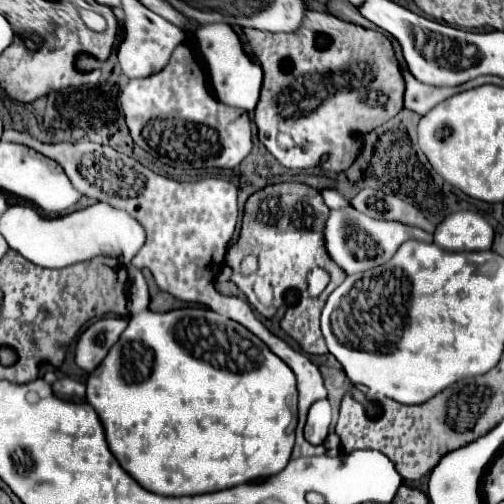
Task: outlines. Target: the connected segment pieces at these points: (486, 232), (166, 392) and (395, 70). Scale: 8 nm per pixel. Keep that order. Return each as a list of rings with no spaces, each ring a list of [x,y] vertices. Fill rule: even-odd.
[[[459,210],[437,226],[435,244],[449,252],[489,250],[493,244],[493,228],[477,212]]]
[[[129,266],[129,282],[127,282],[127,308],[131,312],[129,324],[117,344],[109,350],[105,360],[89,374],[87,378],[87,402],[95,408],[95,412],[101,418],[101,424],[107,434],[107,442],[115,458],[119,460],[121,468],[129,472],[145,490],[161,496],[195,496],[195,494],[207,494],[207,492],[217,492],[225,488],[239,486],[243,482],[257,480],[261,476],[273,476],[281,472],[293,450],[293,436],[295,436],[295,426],[297,426],[297,386],[295,386],[295,374],[289,370],[289,366],[275,356],[263,340],[259,340],[253,332],[249,332],[245,326],[209,310],[209,308],[179,308],[173,312],[157,314],[149,310],[149,292],[147,292],[147,282],[141,274],[141,270]]]
[[[309,10],[301,28],[291,34],[271,34],[251,28],[245,28],[243,34],[265,74],[261,98],[255,108],[259,140],[287,168],[303,170],[323,162],[325,170],[347,170],[363,148],[363,136],[403,110],[405,80],[391,40],[381,32],[343,22],[327,12]]]

